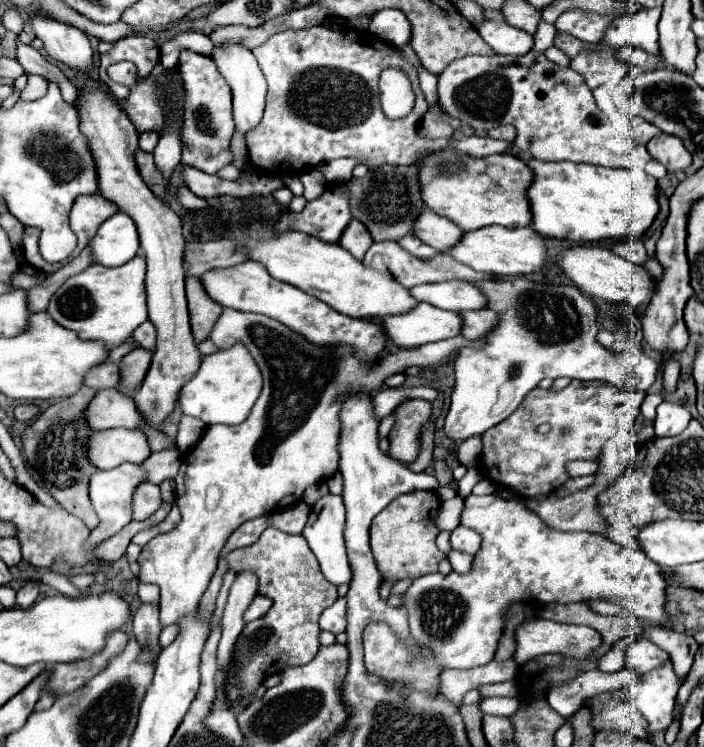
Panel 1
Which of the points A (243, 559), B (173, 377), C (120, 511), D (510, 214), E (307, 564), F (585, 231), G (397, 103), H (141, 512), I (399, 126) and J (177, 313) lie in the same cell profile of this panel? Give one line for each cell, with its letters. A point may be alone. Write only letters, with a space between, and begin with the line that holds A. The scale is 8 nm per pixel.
A E
B J
C
D
F
G
H
I

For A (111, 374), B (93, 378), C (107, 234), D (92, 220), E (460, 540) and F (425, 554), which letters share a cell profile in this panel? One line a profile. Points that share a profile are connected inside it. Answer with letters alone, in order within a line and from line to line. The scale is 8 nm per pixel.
A B
C
D
E
F

